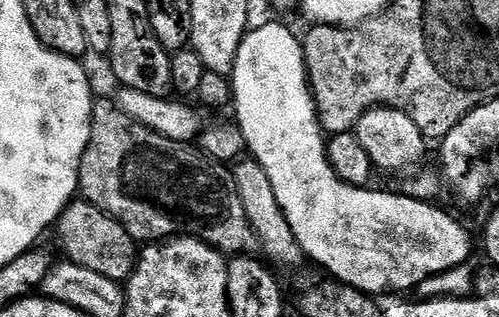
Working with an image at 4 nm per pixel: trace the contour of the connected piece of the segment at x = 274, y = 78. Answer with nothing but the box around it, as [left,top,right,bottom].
[231,21,469,295]

